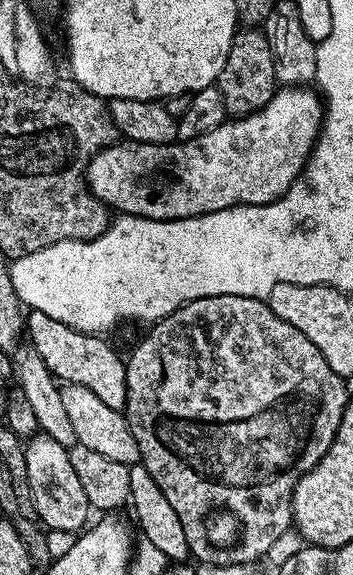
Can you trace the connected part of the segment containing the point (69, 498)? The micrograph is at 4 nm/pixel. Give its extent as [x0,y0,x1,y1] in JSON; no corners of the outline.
[24,434,92,534]

